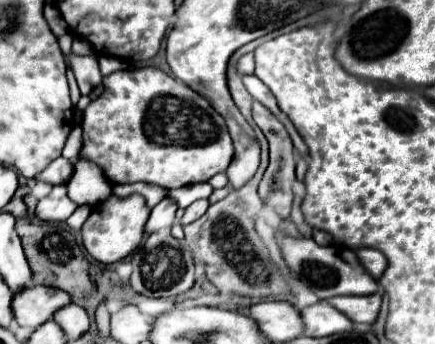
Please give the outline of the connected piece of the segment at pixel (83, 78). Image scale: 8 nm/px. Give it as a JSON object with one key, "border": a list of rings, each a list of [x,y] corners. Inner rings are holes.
{"border":[[[65,34],[59,38],[59,46],[61,50],[65,52],[67,56],[67,64],[73,68],[75,72],[75,78],[77,78],[77,84],[79,84],[79,90],[81,94],[89,94],[97,84],[101,84],[103,76],[99,72],[99,64],[97,64],[97,58],[91,54],[91,56],[75,56],[71,52],[71,34]]]}

